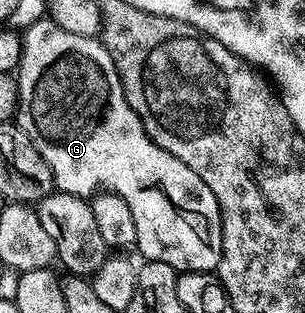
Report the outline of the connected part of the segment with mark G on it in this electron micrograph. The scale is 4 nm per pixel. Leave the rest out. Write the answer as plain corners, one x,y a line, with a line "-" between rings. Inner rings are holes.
49,19
32,23
23,34
22,58
16,70
16,80
18,83
16,123
26,132
28,139
32,139
36,151
40,151
40,155
48,163
52,185
57,192
89,198
91,194
104,186
116,195
120,195
124,199
124,203
128,203
128,211
132,211
132,223
136,223
136,249
143,253
143,258
146,261
168,263
168,267
172,267
177,274
212,273
217,270
222,254
222,212
216,203
216,195
212,195
212,191
208,191
208,183
204,183
204,179
200,179
200,175
196,175
196,171
192,171
192,167
188,167
188,163
180,163
180,159
176,159
176,155
164,151
164,147
157,145
147,135
141,119
136,115
136,111
132,111
132,107
124,95
124,87
120,75
116,71
116,63
112,63
112,55
108,55
108,51
98,37
72,35
72,31
59,29
58,24

